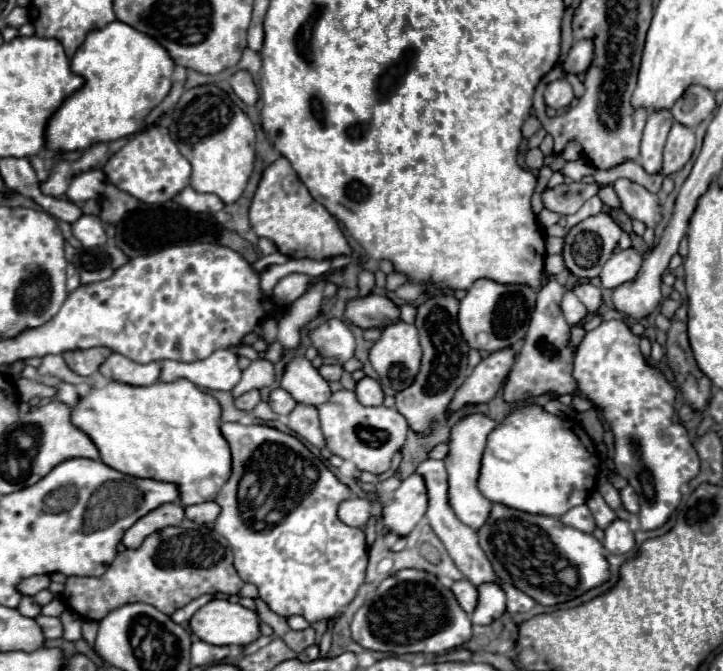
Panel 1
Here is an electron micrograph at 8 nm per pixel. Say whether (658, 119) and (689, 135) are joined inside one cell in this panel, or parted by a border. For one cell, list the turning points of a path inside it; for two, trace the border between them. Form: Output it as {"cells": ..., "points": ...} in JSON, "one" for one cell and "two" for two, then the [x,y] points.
{"cells":"two","points":[[661,172],[663,150],[667,141],[667,136],[669,135],[671,128],[673,127],[674,121]]}

